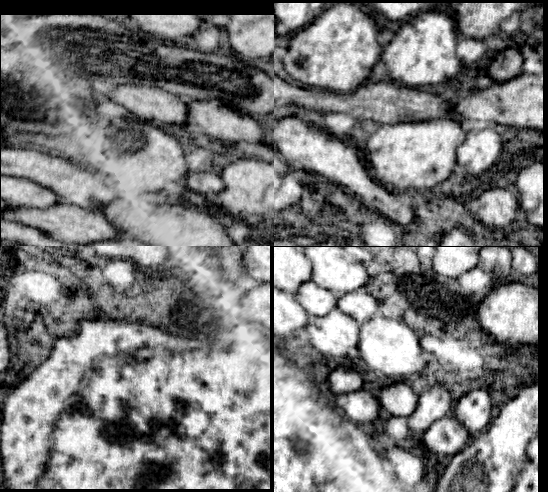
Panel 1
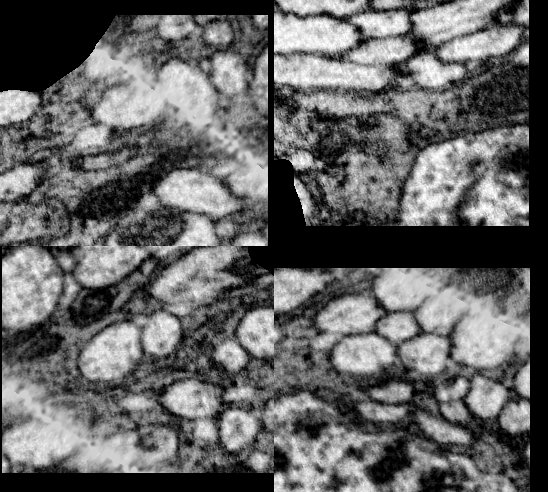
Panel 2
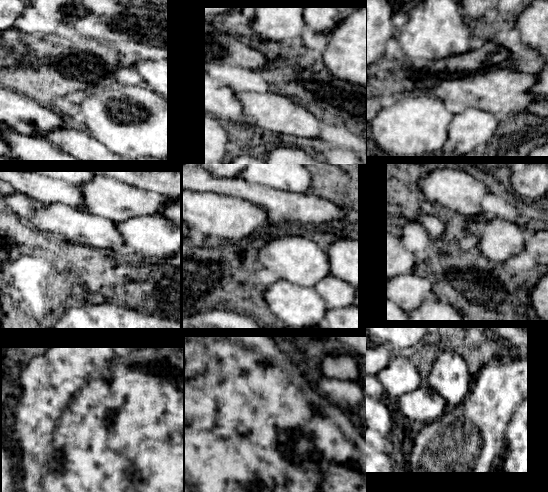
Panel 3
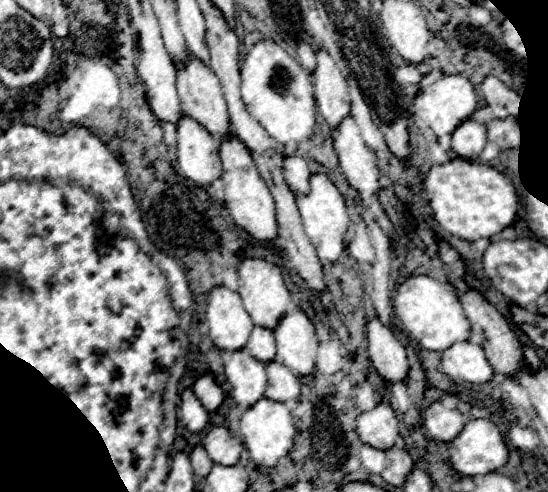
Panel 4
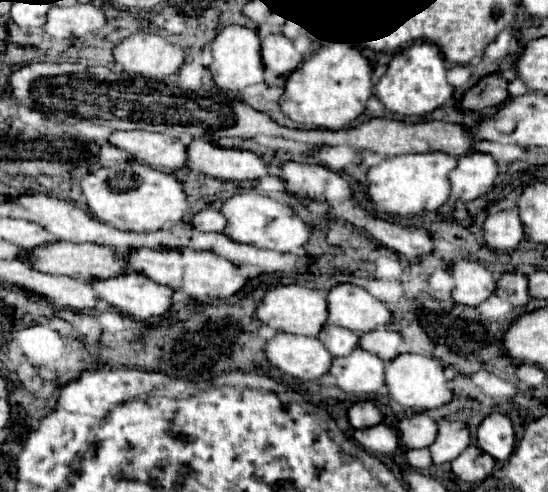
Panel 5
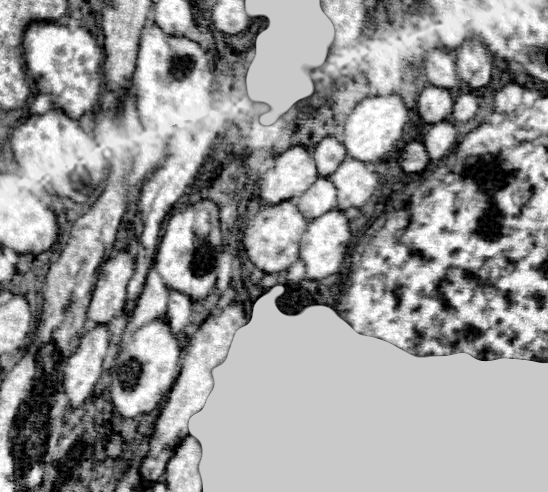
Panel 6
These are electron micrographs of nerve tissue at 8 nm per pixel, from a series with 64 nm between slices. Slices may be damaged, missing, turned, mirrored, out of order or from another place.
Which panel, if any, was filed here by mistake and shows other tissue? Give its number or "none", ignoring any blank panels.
none

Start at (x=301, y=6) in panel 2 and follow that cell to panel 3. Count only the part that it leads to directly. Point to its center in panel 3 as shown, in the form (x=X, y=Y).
(x=27, y=118)

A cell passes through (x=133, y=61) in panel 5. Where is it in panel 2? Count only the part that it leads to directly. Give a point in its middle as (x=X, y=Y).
(x=121, y=107)

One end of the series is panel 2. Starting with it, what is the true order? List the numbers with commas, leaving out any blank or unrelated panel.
2, 3, 4, 5, 1, 6

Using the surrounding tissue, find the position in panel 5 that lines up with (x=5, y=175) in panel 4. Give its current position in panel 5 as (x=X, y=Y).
(x=68, y=474)

